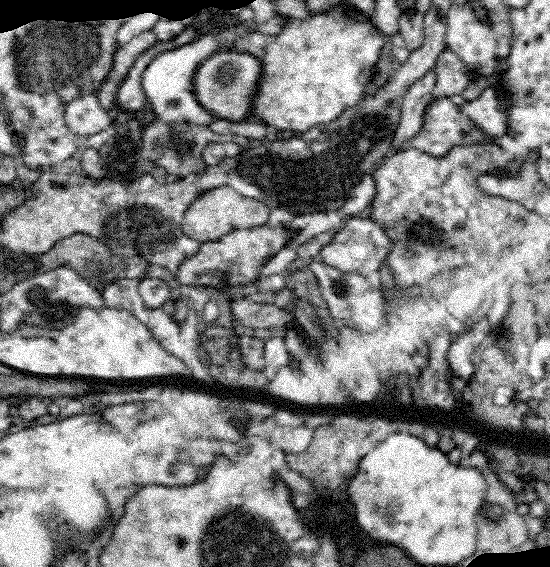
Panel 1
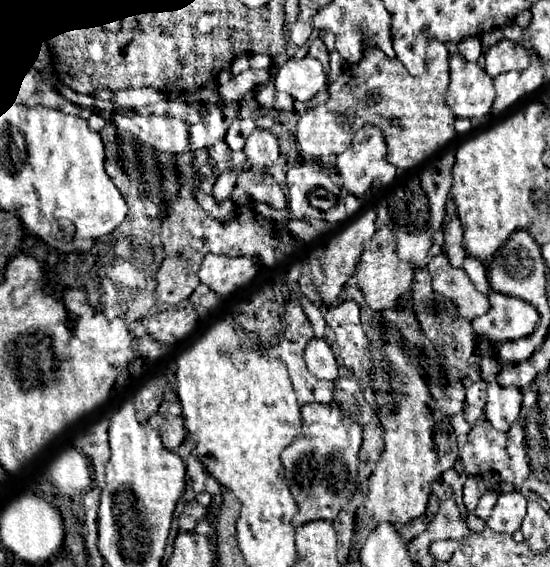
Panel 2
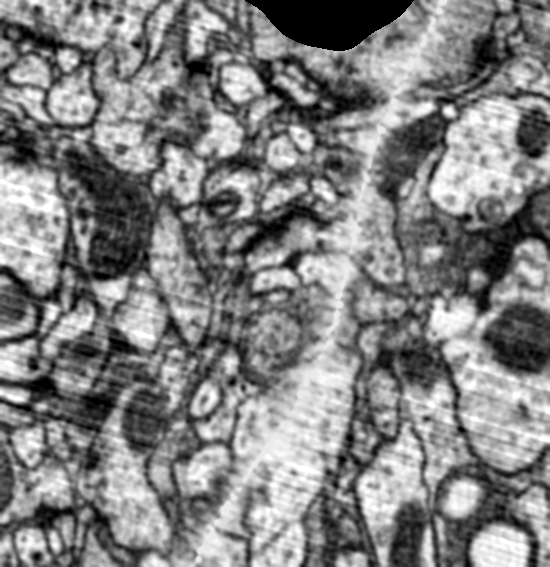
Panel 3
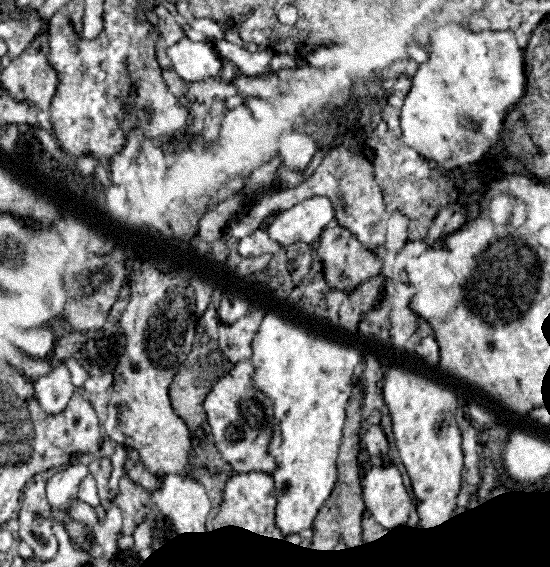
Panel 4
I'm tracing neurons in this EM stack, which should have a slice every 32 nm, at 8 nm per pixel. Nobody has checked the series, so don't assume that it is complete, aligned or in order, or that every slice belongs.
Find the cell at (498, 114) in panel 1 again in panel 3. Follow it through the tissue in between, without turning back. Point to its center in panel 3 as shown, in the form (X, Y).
(69, 59)

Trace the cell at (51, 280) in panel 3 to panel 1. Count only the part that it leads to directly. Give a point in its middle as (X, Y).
(310, 72)

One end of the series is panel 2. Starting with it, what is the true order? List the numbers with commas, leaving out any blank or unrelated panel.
2, 3, 4, 1

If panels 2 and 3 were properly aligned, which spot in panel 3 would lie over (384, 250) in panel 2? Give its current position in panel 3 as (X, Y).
(139, 290)

